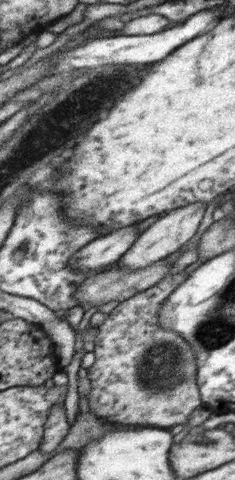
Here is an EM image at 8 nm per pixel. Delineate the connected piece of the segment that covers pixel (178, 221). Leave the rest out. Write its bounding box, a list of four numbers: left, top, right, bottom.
[119,202,204,268]

